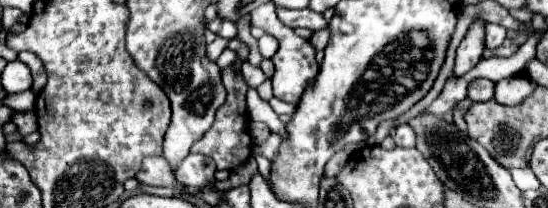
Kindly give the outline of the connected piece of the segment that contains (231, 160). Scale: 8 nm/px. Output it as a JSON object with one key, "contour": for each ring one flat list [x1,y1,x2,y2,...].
{"contour":[[233,67,223,69,221,75,223,75,223,85,227,89,227,101,217,109,217,117,215,117,211,129,191,147,191,153,203,153,217,163,217,169,233,171,235,167,241,165,241,161,247,161,253,153,253,141,251,141,251,135,247,133,247,125,249,125,247,103,245,103,247,85,245,85,241,73,233,71]]}

